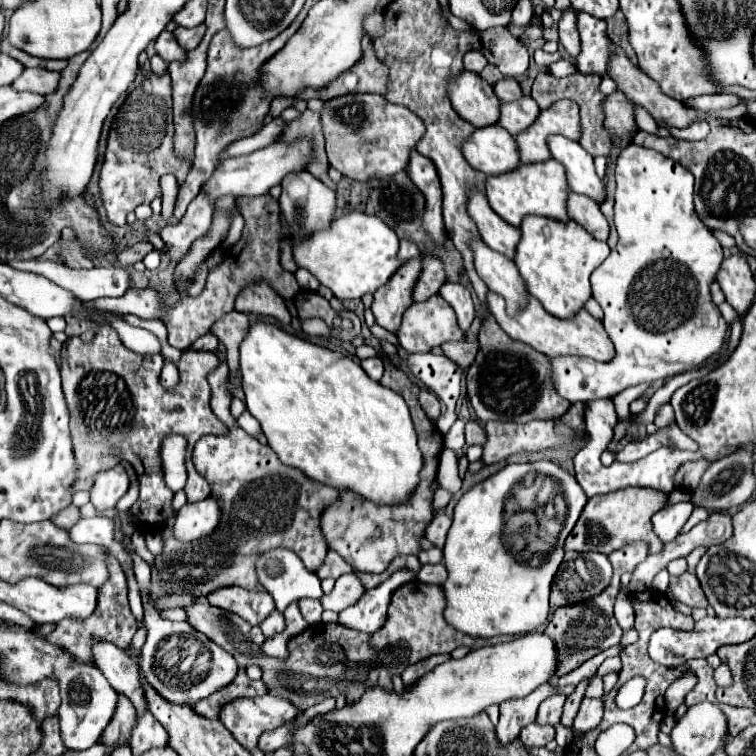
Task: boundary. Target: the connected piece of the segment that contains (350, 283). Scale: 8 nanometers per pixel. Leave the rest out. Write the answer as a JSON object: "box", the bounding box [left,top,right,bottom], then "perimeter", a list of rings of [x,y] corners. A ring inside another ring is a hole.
{"box":[293,211,401,301],"perimeter":[[[359,211],[345,213],[331,221],[327,229],[313,231],[305,241],[293,243],[293,259],[297,267],[311,271],[321,285],[329,287],[341,301],[359,299],[365,293],[375,293],[401,267],[397,261],[399,239],[391,227],[373,215]]]}

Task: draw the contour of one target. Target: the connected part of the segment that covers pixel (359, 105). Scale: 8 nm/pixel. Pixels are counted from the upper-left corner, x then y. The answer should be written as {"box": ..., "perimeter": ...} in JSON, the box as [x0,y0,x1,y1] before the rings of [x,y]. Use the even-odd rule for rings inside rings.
{"box":[321,93,425,181],"perimeter":[[[353,93],[325,101],[321,125],[327,141],[329,163],[357,181],[389,177],[403,171],[409,161],[409,151],[425,133],[425,125],[415,113],[405,105],[393,105],[385,101],[383,95],[375,93]]]}

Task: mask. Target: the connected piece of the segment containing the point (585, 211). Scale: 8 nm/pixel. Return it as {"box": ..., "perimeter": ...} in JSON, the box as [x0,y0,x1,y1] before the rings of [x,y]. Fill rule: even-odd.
{"box":[567,191,609,241],"perimeter":[[[569,191],[569,195],[567,195],[567,213],[569,213],[569,219],[577,221],[579,225],[585,225],[585,229],[591,231],[591,235],[595,239],[607,241],[609,225],[607,225],[607,219],[601,213],[599,203],[595,199]]]}

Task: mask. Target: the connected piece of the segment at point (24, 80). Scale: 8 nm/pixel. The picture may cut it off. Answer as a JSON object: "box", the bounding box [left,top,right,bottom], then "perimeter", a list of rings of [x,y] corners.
{"box":[13,67,59,95],"perimeter":[[[27,67],[23,73],[13,81],[13,89],[17,91],[31,91],[39,95],[47,95],[49,91],[57,89],[57,79],[59,73],[47,71],[47,69],[37,69],[37,67]]]}

